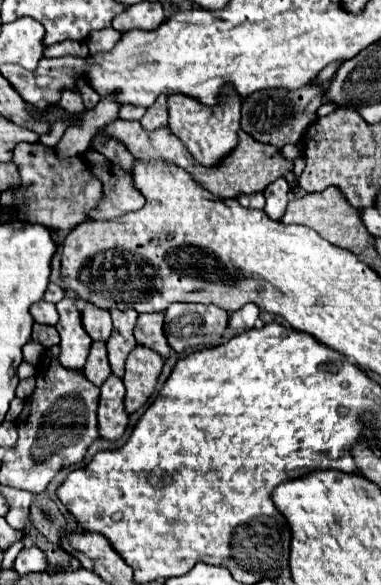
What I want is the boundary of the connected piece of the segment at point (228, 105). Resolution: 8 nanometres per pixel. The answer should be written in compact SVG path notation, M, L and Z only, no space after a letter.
M230 84L220 90L218 102L214 106L206 106L182 94L168 96L168 128L182 140L182 144L192 152L192 156L204 166L218 164L220 158L224 158L238 144L236 132L240 130L240 118L242 118L240 96L238 92L234 92Z

